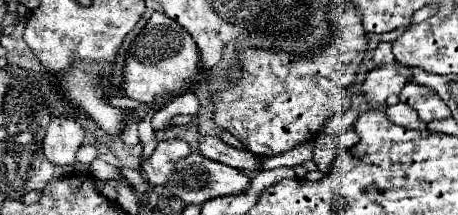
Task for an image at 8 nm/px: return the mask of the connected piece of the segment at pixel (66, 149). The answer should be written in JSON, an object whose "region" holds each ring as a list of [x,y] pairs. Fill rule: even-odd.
{"region":[[[54,118],[44,136],[44,156],[58,166],[76,166],[76,152],[82,146],[84,128],[74,118]]]}

